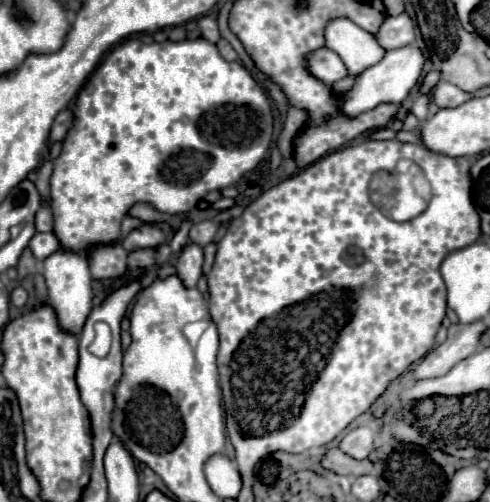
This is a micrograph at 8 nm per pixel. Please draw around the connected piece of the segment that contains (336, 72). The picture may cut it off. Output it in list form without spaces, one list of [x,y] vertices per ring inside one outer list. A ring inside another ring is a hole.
[[[326,47],[314,51],[308,57],[306,65],[308,65],[308,71],[314,77],[318,77],[320,81],[324,81],[326,85],[334,85],[336,81],[340,81],[348,75],[344,61],[332,49],[326,49]]]

